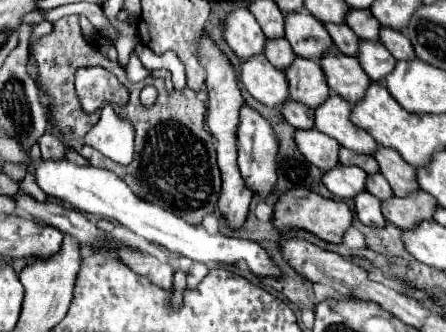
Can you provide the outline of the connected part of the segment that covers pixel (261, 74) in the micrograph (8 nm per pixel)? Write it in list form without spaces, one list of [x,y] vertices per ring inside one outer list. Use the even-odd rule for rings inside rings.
[[[254,56],[242,62],[240,76],[246,90],[266,106],[282,108],[282,104],[290,98],[288,80],[284,72],[268,64],[266,56]]]

